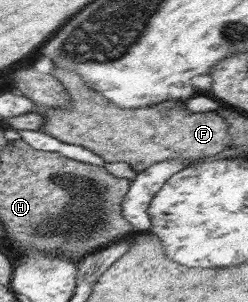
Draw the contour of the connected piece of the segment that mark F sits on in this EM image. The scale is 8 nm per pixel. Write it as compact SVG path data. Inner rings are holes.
M54 69L54 75L64 81L62 85L69 92L74 103L64 109L49 108L48 106L37 104L34 111L45 117L41 130L66 143L77 146L82 145L82 147L102 155L107 163L126 162L132 165L137 173L140 173L160 161L198 159L216 155L216 153L220 153L220 151L230 147L231 137L227 129L227 123L216 111L192 113L180 101L166 101L166 103L162 101L162 105L150 105L150 109L126 109L126 111L120 111L118 105L108 103L108 99L102 99L100 93L90 89L78 73L72 73L68 69Z

